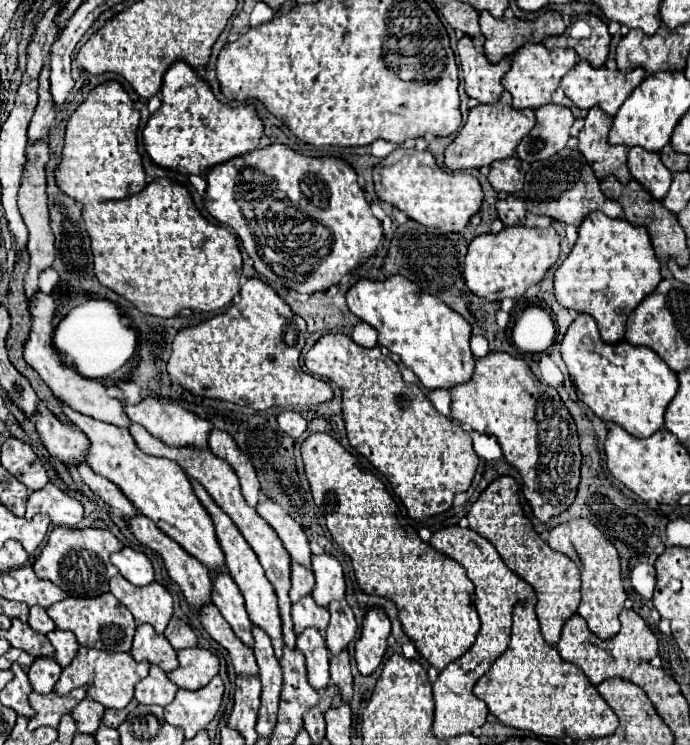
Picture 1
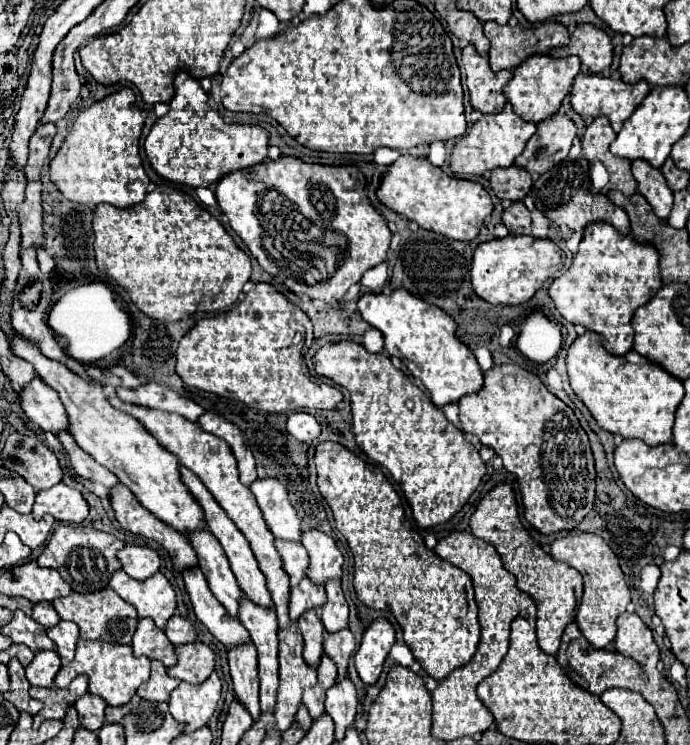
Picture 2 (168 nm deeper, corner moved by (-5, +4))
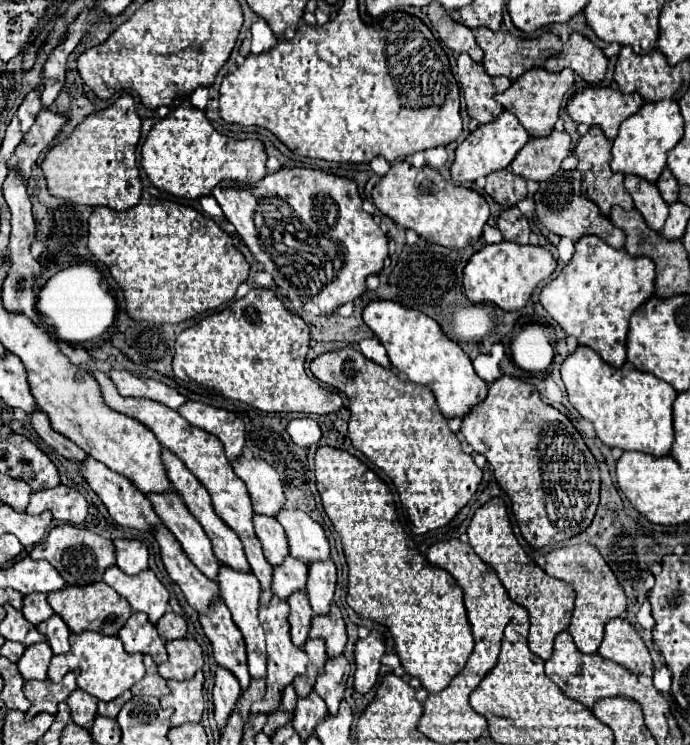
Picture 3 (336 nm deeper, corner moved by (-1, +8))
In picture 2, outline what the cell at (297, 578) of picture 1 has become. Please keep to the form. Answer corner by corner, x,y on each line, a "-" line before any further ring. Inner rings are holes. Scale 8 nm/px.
275,539
275,549
283,559
283,569
287,571
291,585
299,583
299,579
305,577
305,569
307,569
307,551
303,549
303,545
297,541

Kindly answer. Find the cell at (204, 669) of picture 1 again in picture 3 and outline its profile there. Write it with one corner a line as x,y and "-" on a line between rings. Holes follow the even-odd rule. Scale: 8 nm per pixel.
195,639
167,641
167,653
169,659
159,665
159,673
165,679
185,681
203,667
203,651

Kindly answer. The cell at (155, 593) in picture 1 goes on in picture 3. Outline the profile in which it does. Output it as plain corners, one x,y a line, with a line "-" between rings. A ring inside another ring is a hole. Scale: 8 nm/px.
109,567
103,575
103,581
113,587
121,597
125,597
133,611
143,611
149,615
151,623
157,623
167,611
169,591
155,577
151,569
145,569
137,575
127,575
119,567

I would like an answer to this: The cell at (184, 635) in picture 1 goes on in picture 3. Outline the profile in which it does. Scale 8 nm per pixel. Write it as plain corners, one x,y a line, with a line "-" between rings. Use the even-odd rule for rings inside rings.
165,613
159,621
157,621
157,631
161,635
163,641
171,641
171,639
181,639
187,635
187,623
183,617
175,615
175,613

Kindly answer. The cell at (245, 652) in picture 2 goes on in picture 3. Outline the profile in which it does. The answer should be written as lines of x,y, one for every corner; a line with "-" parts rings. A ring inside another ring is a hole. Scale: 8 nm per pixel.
219,599
211,611
199,615
199,621
201,621
205,635
211,641
215,661
239,679
241,691
247,691
251,675
247,671
243,635
241,635
239,627
233,623
231,613
225,607
225,603

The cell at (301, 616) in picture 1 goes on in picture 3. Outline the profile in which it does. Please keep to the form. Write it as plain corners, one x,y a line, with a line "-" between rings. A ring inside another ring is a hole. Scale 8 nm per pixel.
287,557
283,565
275,567
273,593
279,595
279,599
287,601
295,591
305,589
307,589
307,565
303,561

